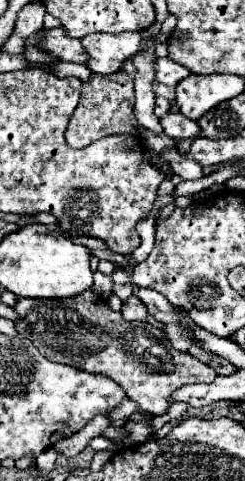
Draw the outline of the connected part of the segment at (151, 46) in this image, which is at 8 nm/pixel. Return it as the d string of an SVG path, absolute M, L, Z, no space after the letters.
M151 38L147 42L147 52L145 54L135 54L133 62L137 66L137 74L135 74L135 116L139 120L139 124L147 130L151 130L153 134L161 134L161 124L159 118L153 114L153 106L155 106L155 92L153 92L153 80L155 80L155 38Z

